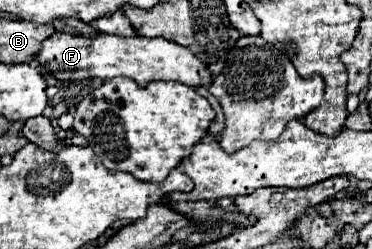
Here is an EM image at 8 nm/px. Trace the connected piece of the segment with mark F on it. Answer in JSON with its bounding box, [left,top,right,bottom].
[36,33,212,87]

